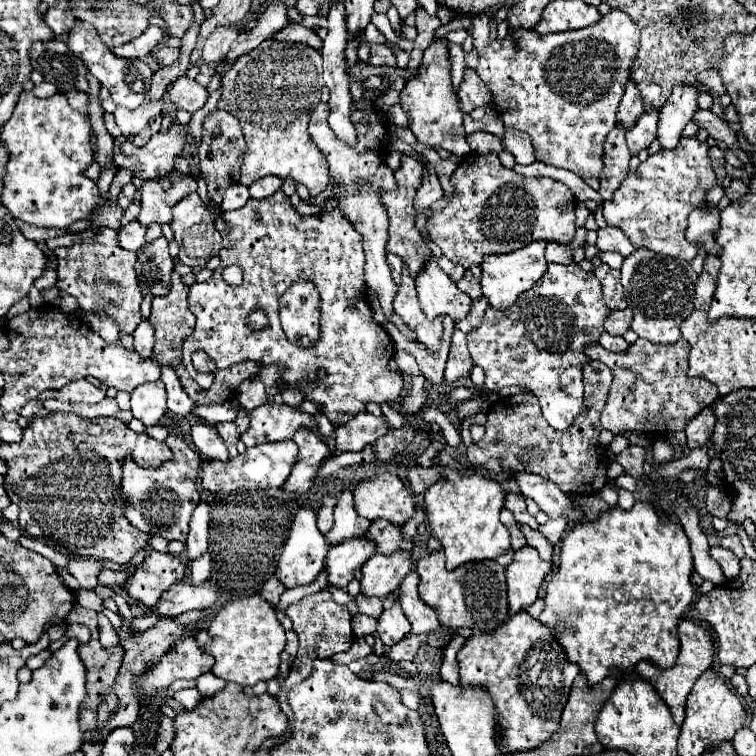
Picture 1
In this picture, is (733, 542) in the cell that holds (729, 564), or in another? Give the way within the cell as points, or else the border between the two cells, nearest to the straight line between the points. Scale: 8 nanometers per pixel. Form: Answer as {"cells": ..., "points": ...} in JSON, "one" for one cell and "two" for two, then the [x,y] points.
{"cells":"two","points":[[716,544],[718,546],[723,547],[723,549],[733,552],[735,554],[735,557],[737,557],[737,559],[740,560]]}

